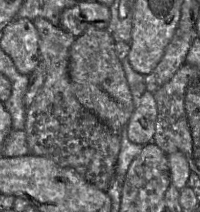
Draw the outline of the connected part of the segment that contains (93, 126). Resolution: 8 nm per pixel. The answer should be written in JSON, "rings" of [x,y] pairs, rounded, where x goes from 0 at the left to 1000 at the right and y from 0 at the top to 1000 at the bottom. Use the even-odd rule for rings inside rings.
{"rings":[[[190,80],[160,104],[195,160],[200,288],[230,368],[135,519],[120,618],[150,731],[240,741],[305,788],[360,792],[435,858],[535,906],[580,825],[605,642],[550,613],[375,458],[345,358],[345,278],[380,175],[225,85]]]}

